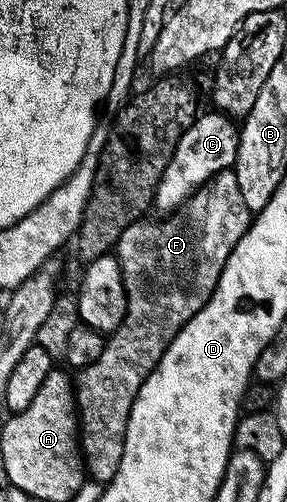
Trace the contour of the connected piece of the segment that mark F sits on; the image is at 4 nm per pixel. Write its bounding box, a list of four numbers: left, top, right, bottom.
[74,171,253,486]

